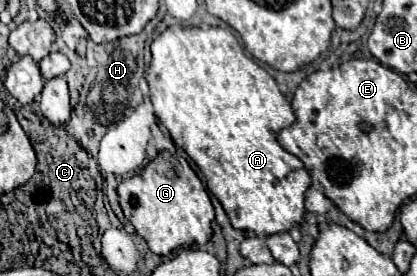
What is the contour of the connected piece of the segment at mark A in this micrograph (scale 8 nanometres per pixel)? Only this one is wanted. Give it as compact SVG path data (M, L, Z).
M172 26L168 30L164 30L154 42L152 42L152 62L146 70L146 80L150 84L150 98L152 98L152 104L154 104L154 112L158 116L158 120L166 126L166 130L170 132L174 144L178 148L182 148L194 162L196 166L200 168L204 180L206 180L206 186L208 190L220 200L226 216L230 218L232 226L238 228L238 230L244 230L244 232L254 232L256 236L262 236L262 238L268 238L272 234L282 234L282 232L290 232L294 226L300 226L302 220L304 220L304 214L306 214L306 192L310 188L310 176L304 168L304 164L288 154L280 144L278 144L278 132L282 128L288 128L294 124L294 112L292 112L292 106L288 104L288 100L282 96L282 92L278 90L278 84L276 80L260 66L256 64L246 52L244 48L240 46L240 42L236 40L236 36L226 30L226 28L178 28L178 26Z

